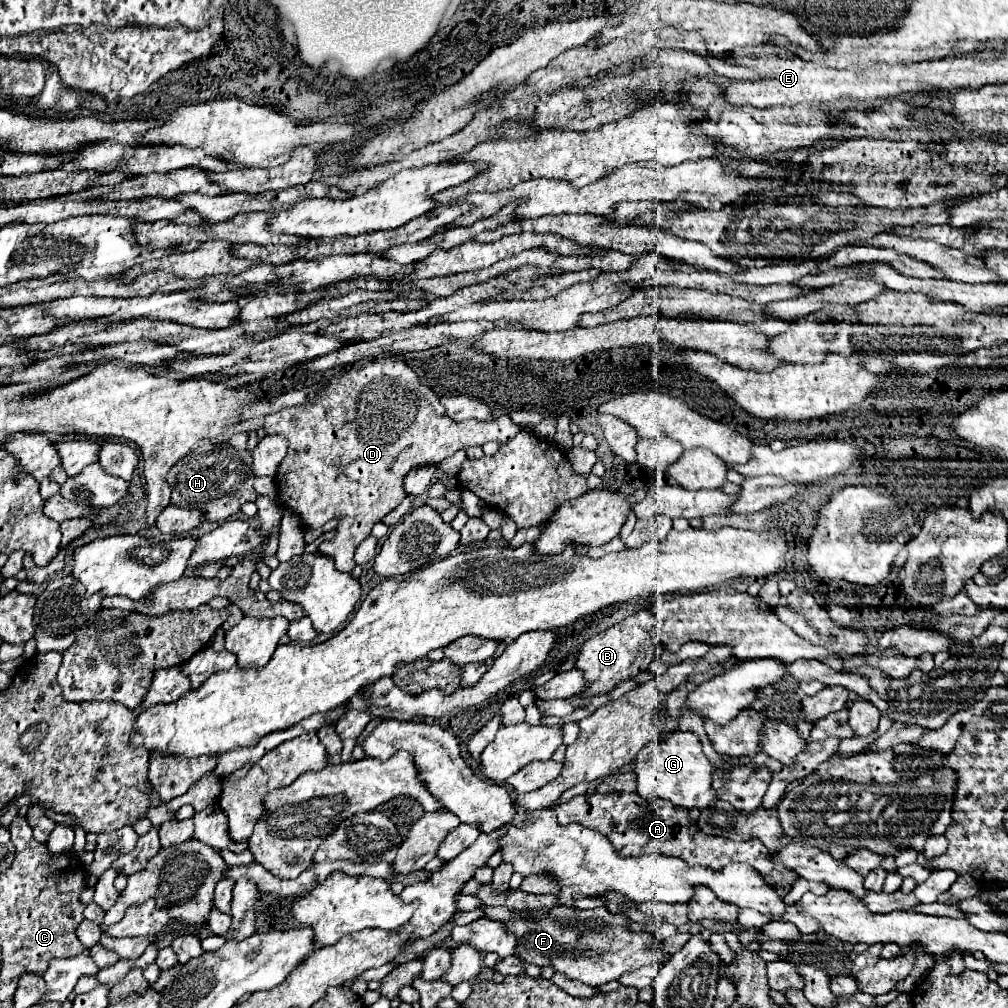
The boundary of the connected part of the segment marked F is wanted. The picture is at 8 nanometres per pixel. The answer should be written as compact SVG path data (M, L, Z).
M574 906L520 910L504 922L506 932L514 932L518 952L526 962L540 968L550 966L554 972L562 972L566 978L594 988L610 980L618 980L622 974L634 972L652 962L664 964L668 960L668 954L660 948L660 936L648 930L636 932L628 926L630 918L626 914L612 914L608 908L578 910Z

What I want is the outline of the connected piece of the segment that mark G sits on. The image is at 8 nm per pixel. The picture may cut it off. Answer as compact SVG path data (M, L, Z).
M678 730L666 742L648 742L638 752L634 772L638 776L638 794L646 800L666 798L674 806L682 806L686 810L702 810L718 802L718 796L714 796L712 788L712 764L704 756L702 744L692 732Z

